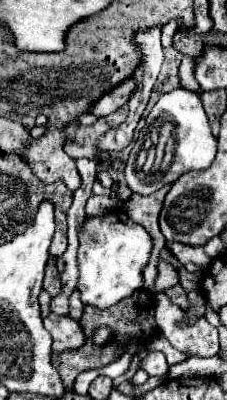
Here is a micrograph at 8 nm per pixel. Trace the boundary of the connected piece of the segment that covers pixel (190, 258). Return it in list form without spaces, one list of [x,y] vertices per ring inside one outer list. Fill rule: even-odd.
[[[167,242],[165,248],[169,248],[169,252],[171,252],[181,264],[193,262],[193,264],[203,266],[203,270],[211,264],[211,258],[205,256],[203,248],[199,248],[199,246],[187,246],[187,244],[181,244],[181,242]]]

